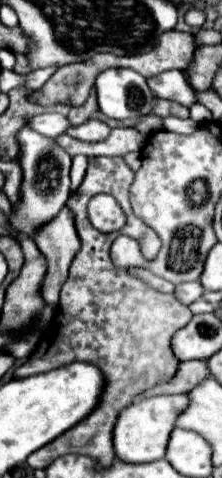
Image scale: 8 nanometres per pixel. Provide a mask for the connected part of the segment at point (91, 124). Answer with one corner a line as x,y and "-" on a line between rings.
91,118
91,120
87,120
81,126
69,128
67,134
73,136
73,138
79,138
79,140
85,140
85,142
101,142
101,140
105,140
111,134
111,126
107,126
101,120

